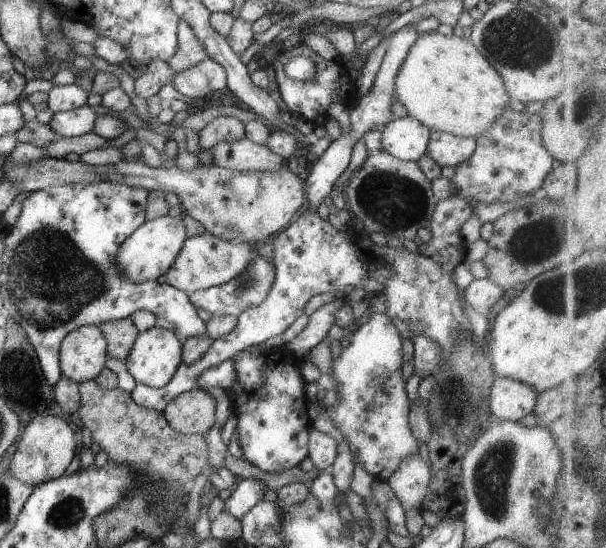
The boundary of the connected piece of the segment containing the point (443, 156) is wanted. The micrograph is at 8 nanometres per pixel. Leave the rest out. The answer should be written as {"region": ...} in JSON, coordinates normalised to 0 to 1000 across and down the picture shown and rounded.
{"region":[[[713,239],[705,268],[705,281],[716,296],[724,297],[726,305],[751,305],[772,290],[787,266],[787,252],[756,250],[739,241]]]}

